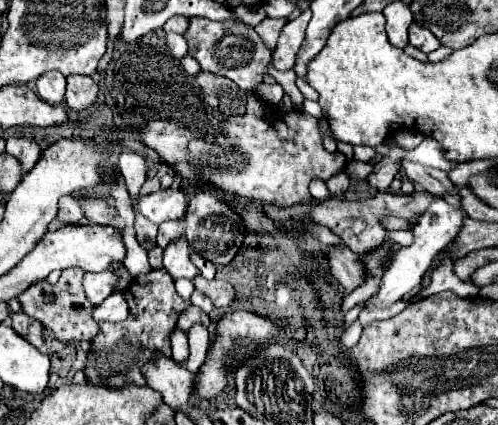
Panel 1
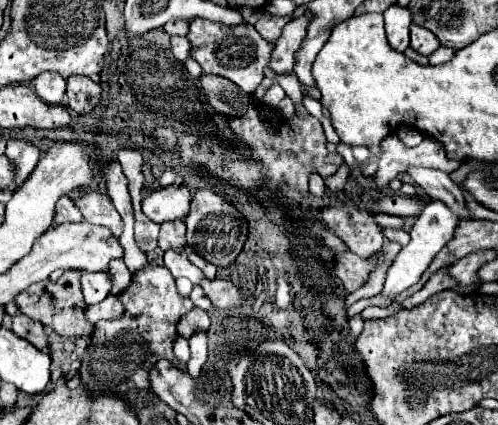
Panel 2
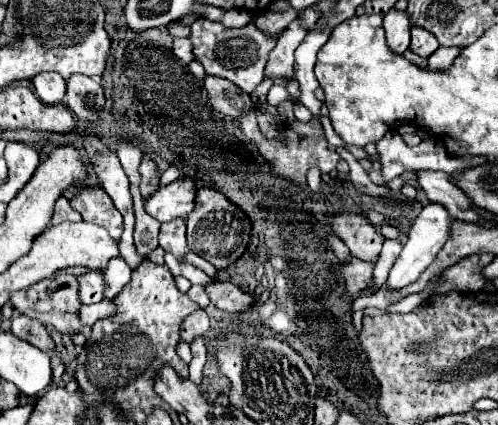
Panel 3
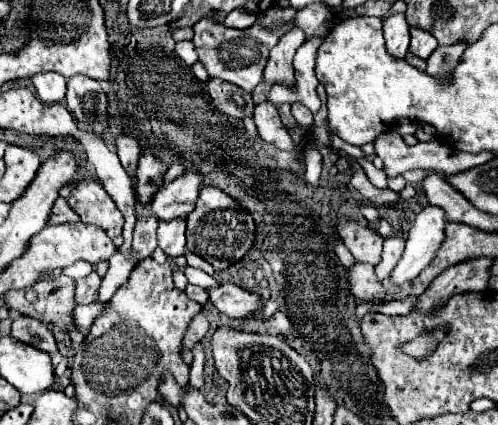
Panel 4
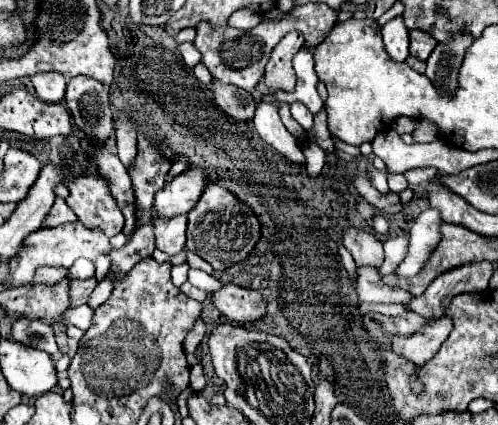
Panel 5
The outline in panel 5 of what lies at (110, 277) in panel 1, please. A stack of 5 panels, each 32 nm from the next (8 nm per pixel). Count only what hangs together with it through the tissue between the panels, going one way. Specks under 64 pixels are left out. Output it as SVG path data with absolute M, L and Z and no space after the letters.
M96 276L86 278L86 280L72 280L72 290L70 290L70 304L72 306L80 306L80 304L88 304L94 288L98 286Z

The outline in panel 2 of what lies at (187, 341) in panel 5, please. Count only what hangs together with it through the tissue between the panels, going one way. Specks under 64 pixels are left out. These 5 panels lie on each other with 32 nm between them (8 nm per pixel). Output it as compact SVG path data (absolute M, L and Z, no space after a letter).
M192 308L192 312L188 312L188 314L184 314L180 318L178 334L182 334L184 338L190 338L194 330L198 330L198 328L200 330L208 330L208 326L210 326L208 314L204 310L200 310L200 308Z

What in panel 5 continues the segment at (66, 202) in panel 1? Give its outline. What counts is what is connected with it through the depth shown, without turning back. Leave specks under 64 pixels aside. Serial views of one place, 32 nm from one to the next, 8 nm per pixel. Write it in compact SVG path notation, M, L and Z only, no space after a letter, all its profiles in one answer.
M58 198L50 210L50 214L44 220L44 226L60 226L60 224L68 224L68 222L76 222L76 214L68 208L64 198Z

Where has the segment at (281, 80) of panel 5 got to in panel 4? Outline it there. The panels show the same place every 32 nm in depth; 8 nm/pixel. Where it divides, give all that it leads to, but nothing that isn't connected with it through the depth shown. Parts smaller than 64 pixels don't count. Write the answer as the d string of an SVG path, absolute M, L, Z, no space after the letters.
M292 26L282 38L280 42L272 48L266 70L264 70L264 80L272 82L272 84L286 84L292 86L294 84L294 68L292 68L292 60L296 54L296 48L306 40L304 32L300 32L300 28Z

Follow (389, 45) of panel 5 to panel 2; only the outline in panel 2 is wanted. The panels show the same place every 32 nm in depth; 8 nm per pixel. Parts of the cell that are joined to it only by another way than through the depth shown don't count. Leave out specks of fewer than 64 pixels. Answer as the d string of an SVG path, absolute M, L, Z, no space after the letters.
M392 4L392 8L388 8L384 12L384 22L386 22L386 36L388 36L390 46L404 52L410 44L408 28L412 24L412 16L410 16L408 8L404 8L400 4Z

